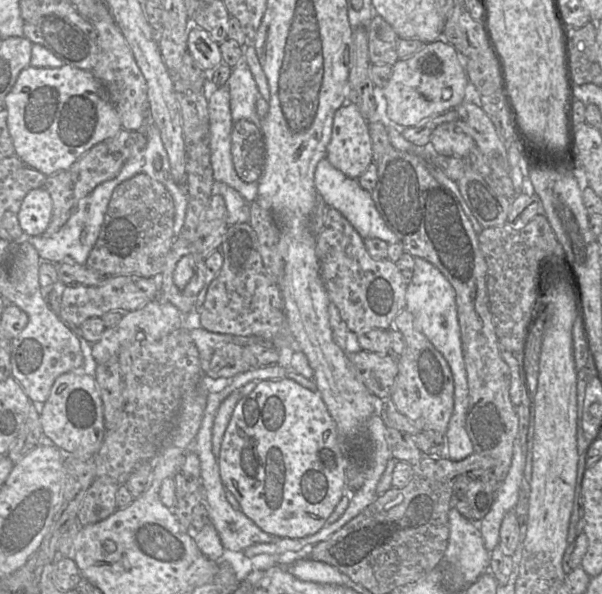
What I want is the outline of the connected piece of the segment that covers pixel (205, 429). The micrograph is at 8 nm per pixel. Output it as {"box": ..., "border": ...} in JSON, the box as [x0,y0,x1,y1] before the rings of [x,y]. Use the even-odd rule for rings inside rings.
{"box":[188,384,282,551],"border":[[[231,384],[220,392],[210,392],[207,396],[201,426],[194,440],[188,446],[188,452],[197,454],[200,460],[201,485],[204,489],[204,501],[208,509],[209,522],[215,527],[224,550],[243,551],[250,545],[257,543],[270,543],[282,539],[262,531],[241,510],[234,509],[226,499],[226,489],[220,477],[218,460],[212,450],[212,428],[216,413],[223,400],[231,394]]]}

